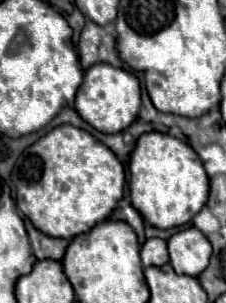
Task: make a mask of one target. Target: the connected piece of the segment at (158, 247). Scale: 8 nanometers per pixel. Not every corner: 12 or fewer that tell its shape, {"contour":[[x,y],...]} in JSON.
{"contour":[[147,239],[141,247],[143,267],[169,263],[167,241]]}

